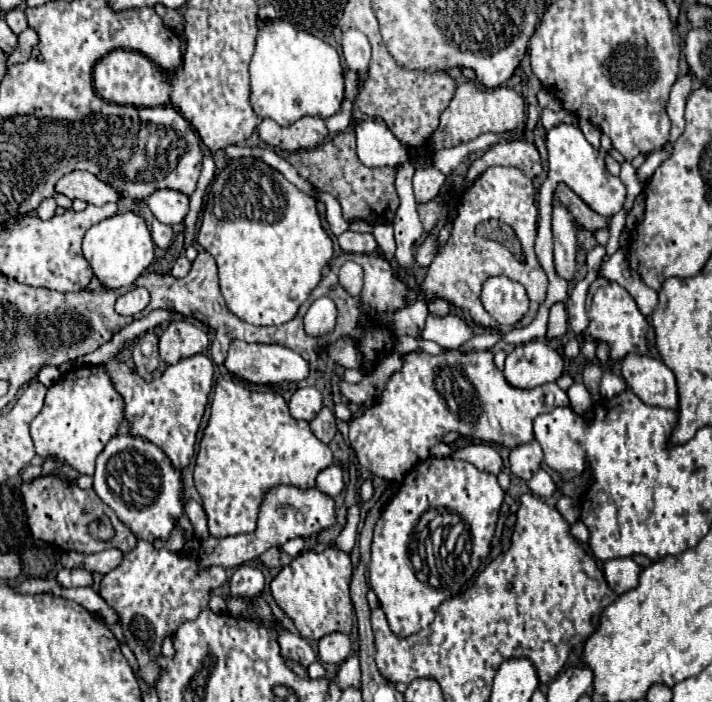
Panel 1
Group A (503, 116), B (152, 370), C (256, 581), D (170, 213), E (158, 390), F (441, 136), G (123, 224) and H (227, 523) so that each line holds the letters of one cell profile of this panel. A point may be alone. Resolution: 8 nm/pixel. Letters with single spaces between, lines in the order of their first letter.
A F
B
C
D
E
G
H

